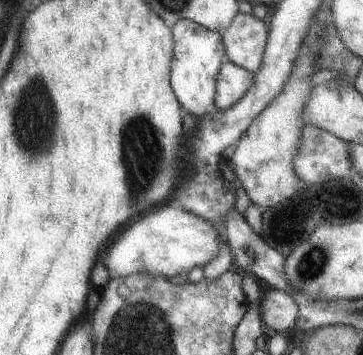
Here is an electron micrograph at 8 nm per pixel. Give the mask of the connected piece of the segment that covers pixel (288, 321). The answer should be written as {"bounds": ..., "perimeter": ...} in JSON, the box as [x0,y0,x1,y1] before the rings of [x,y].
{"bounds":[258,290,298,334],"perimeter":[[[284,290],[266,291],[258,304],[259,316],[272,331],[287,334],[295,327],[298,306],[294,297]]]}

